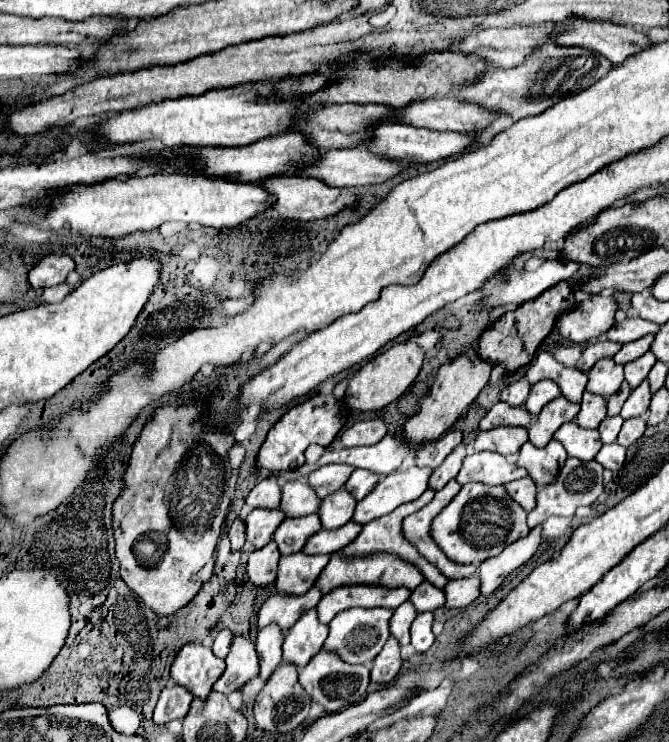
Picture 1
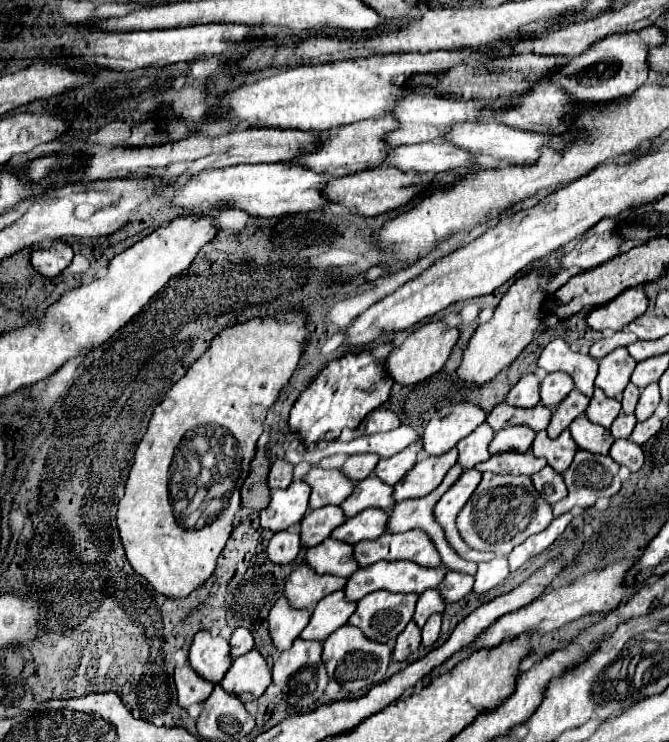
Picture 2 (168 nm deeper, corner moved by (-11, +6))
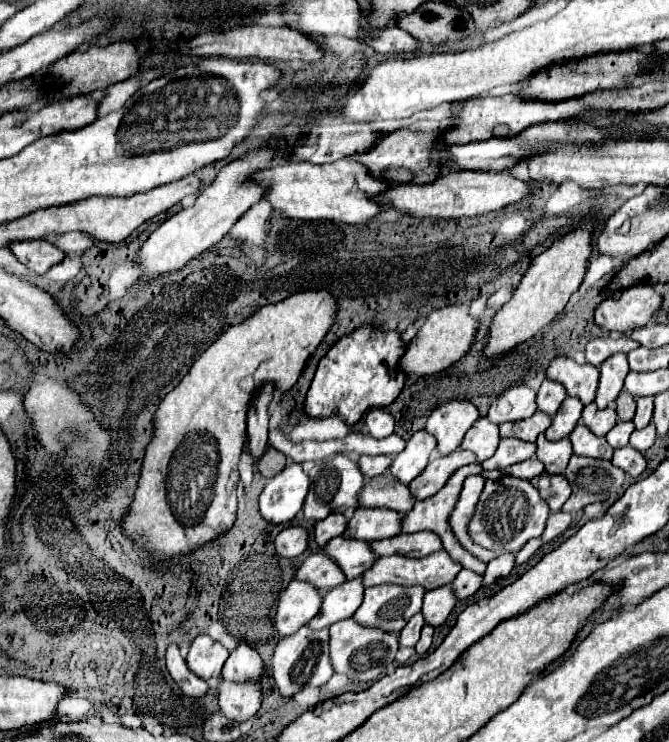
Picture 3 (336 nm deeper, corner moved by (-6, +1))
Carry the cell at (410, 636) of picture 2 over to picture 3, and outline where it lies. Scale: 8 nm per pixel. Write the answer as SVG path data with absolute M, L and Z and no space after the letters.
M416 613L416 615L406 623L406 627L402 629L402 633L400 633L400 645L404 645L404 647L414 647L416 641L420 639L420 631L422 631L424 625L426 625L424 615L422 615L422 613Z

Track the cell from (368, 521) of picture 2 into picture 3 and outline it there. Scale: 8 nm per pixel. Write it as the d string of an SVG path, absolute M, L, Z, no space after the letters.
M358 507L356 515L348 521L348 529L344 537L362 539L362 541L376 541L398 535L398 527L402 525L402 513L394 509L368 509Z

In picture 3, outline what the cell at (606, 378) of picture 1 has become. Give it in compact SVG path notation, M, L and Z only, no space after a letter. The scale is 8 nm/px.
M624 353L612 355L610 359L606 359L606 363L600 365L600 385L598 385L598 393L596 393L596 401L594 401L600 409L604 409L612 401L616 401L618 393L622 391L628 371L630 371L628 359Z

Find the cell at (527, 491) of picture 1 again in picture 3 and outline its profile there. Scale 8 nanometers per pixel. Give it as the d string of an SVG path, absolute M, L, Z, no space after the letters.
M544 471L542 475L534 477L532 485L540 491L542 499L550 505L552 513L560 511L566 499L570 497L570 483L566 481L564 475L550 475Z

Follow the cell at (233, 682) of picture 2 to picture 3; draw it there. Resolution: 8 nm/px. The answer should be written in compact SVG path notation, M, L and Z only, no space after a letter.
M220 683L220 709L236 723L252 719L262 703L262 693L256 683Z

